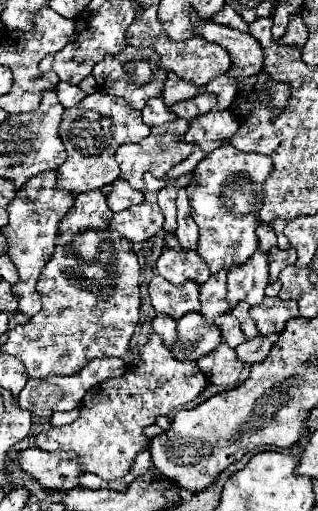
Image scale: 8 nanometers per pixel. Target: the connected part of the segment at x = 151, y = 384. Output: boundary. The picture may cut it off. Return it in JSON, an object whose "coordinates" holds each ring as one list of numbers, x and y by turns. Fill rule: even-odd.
{"coordinates":[[153,332,133,360,133,366,129,366,121,378,105,380,85,394,75,422,41,432,35,444,47,452,73,452,79,458,83,472,97,474,111,482,125,476,135,454,147,448,149,440,143,436,143,428,155,424,157,416,169,416,175,408,195,400,203,386,207,386,207,380,197,364,175,360,159,334]]}

